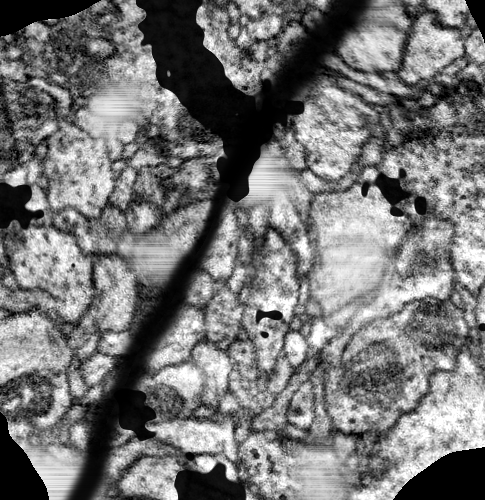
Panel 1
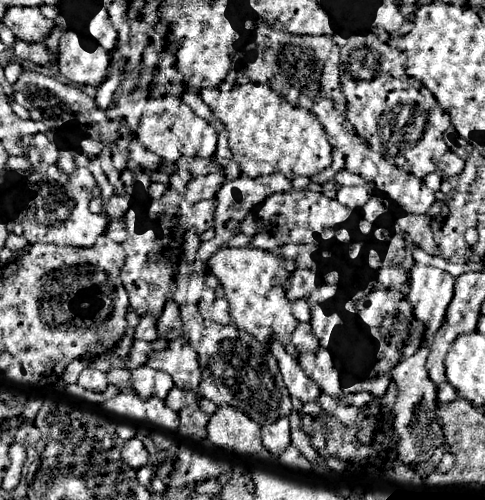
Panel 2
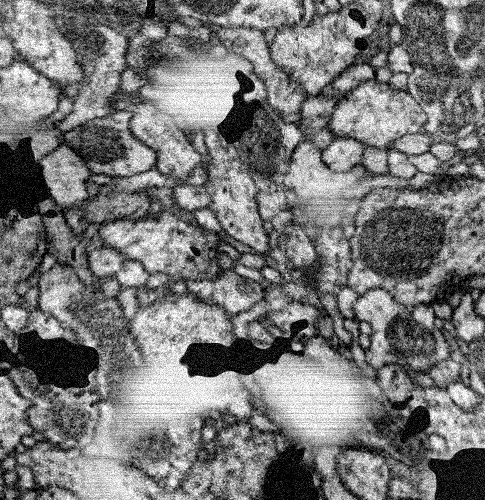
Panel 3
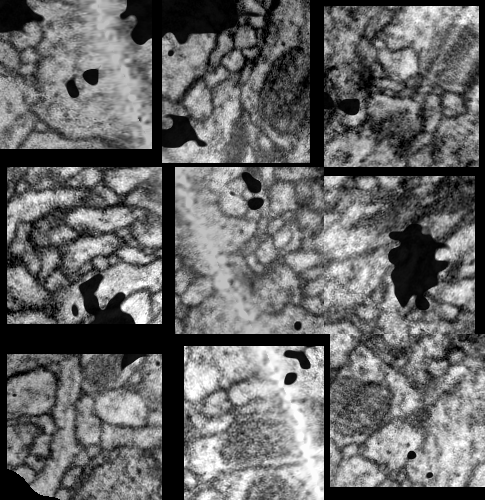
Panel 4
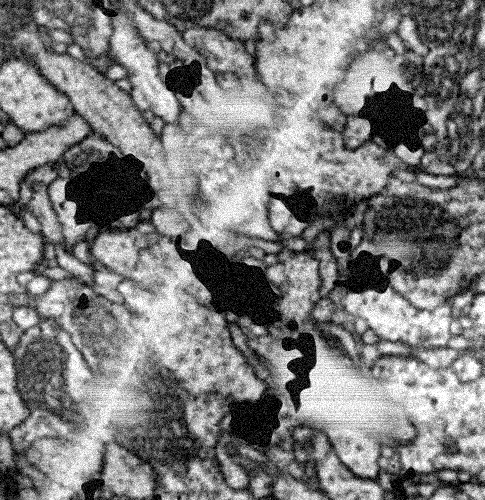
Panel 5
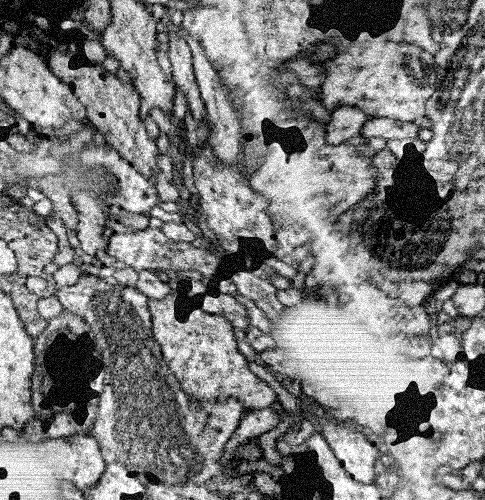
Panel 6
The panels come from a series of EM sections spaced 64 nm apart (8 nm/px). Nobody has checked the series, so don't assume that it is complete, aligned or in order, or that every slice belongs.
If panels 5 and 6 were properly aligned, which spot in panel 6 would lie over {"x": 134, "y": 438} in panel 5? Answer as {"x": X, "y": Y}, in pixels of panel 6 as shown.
{"x": 132, "y": 456}

